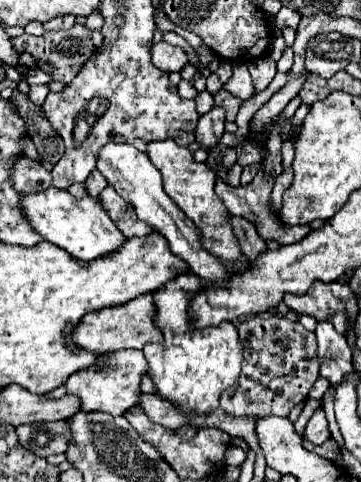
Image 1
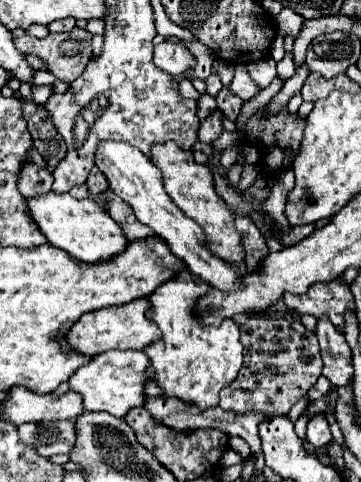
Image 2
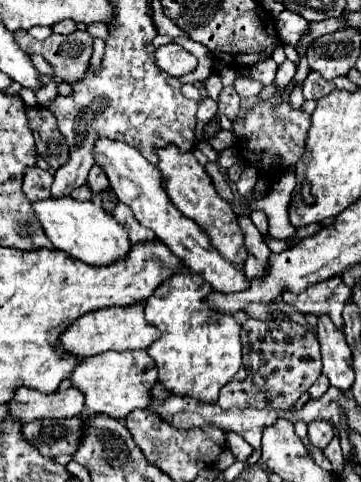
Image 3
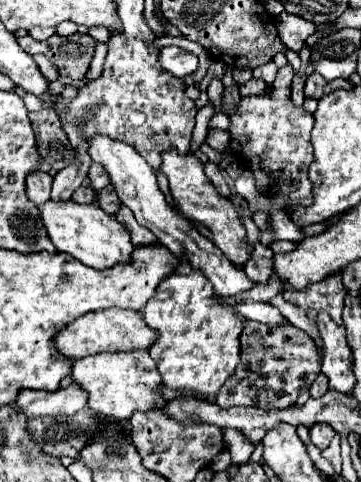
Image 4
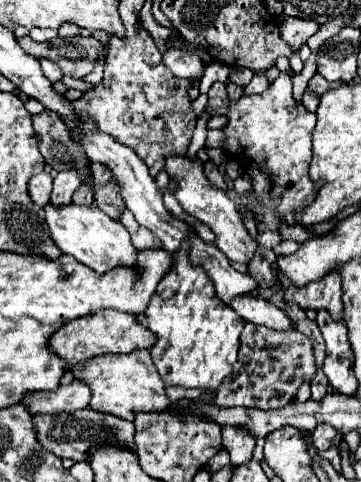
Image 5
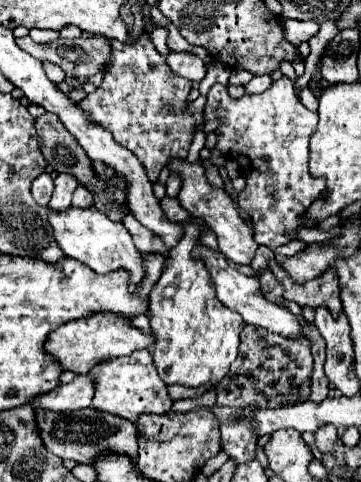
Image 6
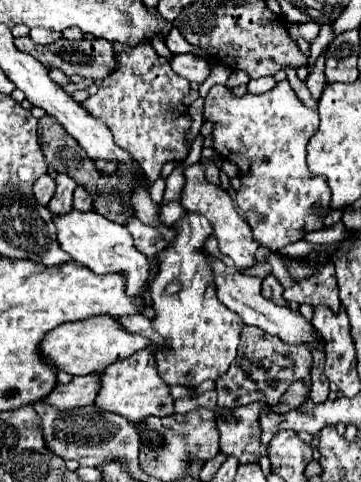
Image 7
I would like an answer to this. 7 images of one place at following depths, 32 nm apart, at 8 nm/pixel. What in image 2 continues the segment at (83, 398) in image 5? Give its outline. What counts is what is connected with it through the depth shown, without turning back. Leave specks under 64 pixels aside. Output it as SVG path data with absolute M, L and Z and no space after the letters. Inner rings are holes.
M12 388L8 400L4 400L4 418L20 426L24 422L42 422L42 420L66 420L76 418L84 412L82 396L68 390L62 396L38 394L28 388Z

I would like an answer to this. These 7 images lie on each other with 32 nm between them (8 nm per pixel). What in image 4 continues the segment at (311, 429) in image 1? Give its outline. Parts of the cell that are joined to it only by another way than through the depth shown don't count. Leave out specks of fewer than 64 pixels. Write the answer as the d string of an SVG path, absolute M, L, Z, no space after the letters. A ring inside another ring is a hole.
M316 424L312 430L310 430L310 440L314 446L318 446L320 450L328 448L330 446L330 440L334 438L334 428L330 424Z

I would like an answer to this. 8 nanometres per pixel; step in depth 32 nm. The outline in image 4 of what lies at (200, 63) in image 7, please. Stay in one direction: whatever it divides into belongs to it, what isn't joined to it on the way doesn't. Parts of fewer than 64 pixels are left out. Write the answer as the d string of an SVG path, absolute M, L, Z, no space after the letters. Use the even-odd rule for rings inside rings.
M168 46L160 50L160 64L172 72L176 78L190 76L198 70L198 56L178 48L178 46Z

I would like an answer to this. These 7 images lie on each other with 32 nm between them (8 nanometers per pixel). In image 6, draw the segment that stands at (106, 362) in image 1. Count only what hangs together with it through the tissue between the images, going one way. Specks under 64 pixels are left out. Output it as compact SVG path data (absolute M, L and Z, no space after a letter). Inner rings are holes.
M138 350L130 356L116 358L104 364L98 364L88 372L96 384L96 396L92 400L94 408L100 408L104 412L122 416L130 422L138 422L142 414L168 414L172 410L172 400L168 396L168 386L158 376L152 354L148 350Z

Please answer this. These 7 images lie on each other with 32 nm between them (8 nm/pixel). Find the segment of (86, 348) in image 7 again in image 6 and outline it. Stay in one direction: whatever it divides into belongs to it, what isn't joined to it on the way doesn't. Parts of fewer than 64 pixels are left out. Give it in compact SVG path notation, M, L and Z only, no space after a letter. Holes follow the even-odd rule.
M100 312L96 316L74 320L52 330L44 342L44 350L62 366L62 370L74 374L86 374L96 364L102 364L118 356L130 356L132 352L150 348L152 344L154 344L152 336L146 336L144 332L136 332L136 328L128 328L128 318L110 312Z

